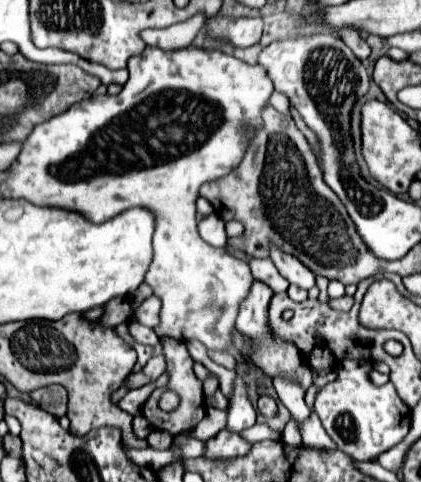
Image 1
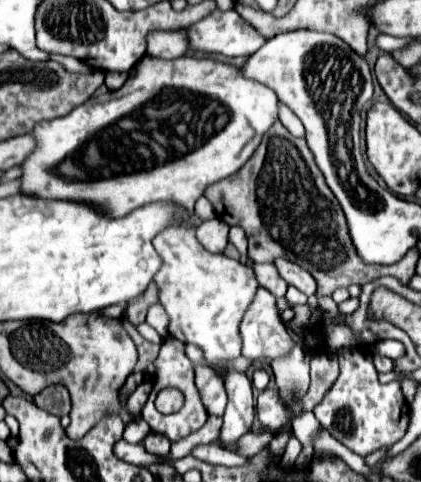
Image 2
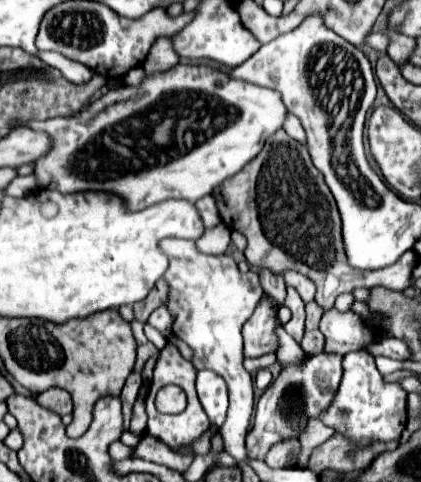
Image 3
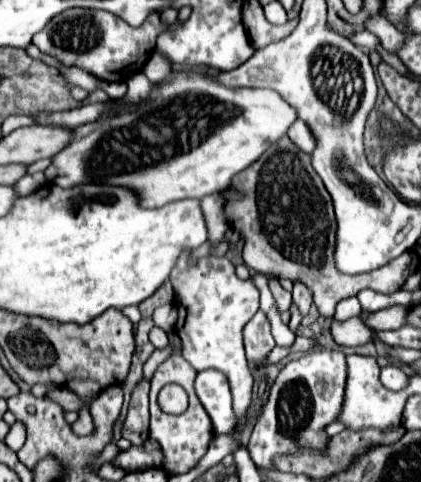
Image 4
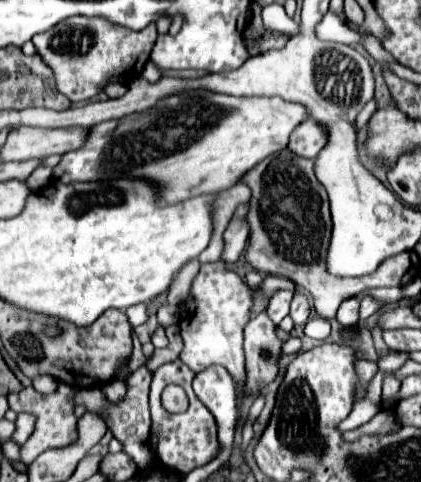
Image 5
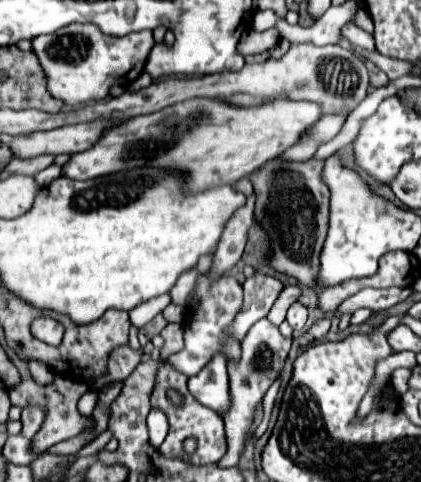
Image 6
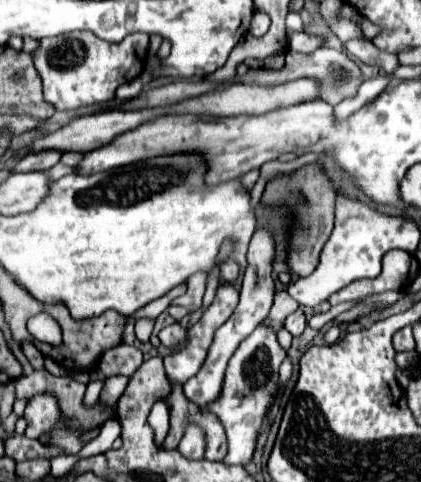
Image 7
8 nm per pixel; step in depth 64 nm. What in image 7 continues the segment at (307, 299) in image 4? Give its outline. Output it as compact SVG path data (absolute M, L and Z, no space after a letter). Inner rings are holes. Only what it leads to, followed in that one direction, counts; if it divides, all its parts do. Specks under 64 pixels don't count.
M298 310L298 312L290 314L290 316L286 318L284 328L286 328L294 338L300 338L300 336L302 336L302 332L304 332L304 328L306 328L306 318L304 318L302 310Z

